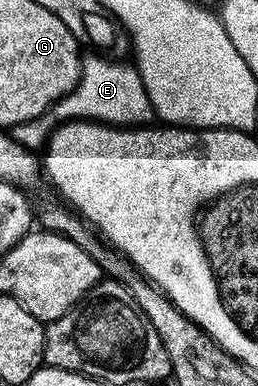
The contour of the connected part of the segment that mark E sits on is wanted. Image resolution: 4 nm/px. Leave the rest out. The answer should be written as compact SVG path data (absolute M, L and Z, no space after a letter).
M109 56L89 57L84 59L78 86L56 104L55 113L61 120L92 120L118 128L148 127L155 115L151 96L147 96L147 88L136 65L124 66L121 63L124 61L114 60Z

